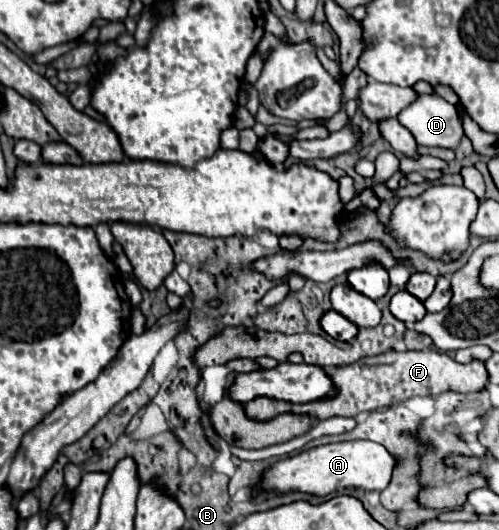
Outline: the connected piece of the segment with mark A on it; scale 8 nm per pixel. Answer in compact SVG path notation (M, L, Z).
M353 440L353 442L337 442L317 446L285 460L273 464L261 480L261 490L275 490L275 492L311 492L311 494L331 494L337 488L363 488L363 490L385 490L391 482L393 468L397 466L395 456L377 442L371 440Z

